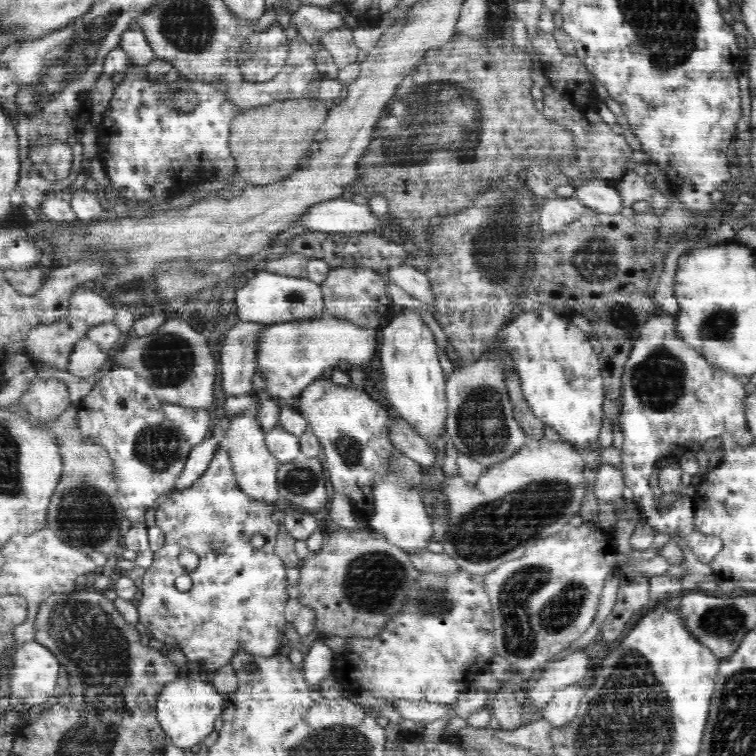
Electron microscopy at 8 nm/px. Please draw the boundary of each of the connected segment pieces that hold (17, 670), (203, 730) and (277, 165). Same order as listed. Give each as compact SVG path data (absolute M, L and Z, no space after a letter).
M34 641L15 647L9 676L11 705L15 702L39 704L50 700L58 682L58 657L49 647Z
M174 680L167 684L158 695L156 715L160 726L174 746L186 749L203 742L216 729L222 714L224 699L212 686L210 680Z
M318 97L286 99L238 113L232 120L229 147L236 161L236 170L241 184L264 186L292 174L301 164L301 158L306 157L310 144L315 141L315 134L322 128L329 114L330 105Z

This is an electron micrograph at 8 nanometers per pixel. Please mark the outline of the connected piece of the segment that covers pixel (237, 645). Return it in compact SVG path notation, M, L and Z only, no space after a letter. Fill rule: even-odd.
M223 442L216 447L208 470L192 486L174 491L156 504L155 524L164 531L165 542L160 550L154 552L152 565L146 569L142 578L142 598L136 606L138 621L146 626L152 641L164 642L166 648L180 648L188 661L201 662L210 674L228 664L238 653L271 657L284 652L284 626L287 622L284 612L290 597L286 591L287 567L275 553L280 524L270 517L274 509L274 505L253 501L242 493ZM254 534L262 534L266 538L261 548L250 545ZM184 548L196 552L200 559L198 568L193 572L188 572L178 562L178 555ZM183 575L192 579L191 588L185 592L174 585L176 578Z

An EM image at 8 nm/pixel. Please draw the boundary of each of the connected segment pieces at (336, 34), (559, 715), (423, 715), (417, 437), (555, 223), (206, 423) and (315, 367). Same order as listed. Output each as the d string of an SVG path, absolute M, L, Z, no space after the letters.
M340 27L322 35L320 43L331 53L338 69L361 60L362 54L354 43L352 31L352 29Z
M572 684L555 691L552 700L547 704L546 709L541 713L553 728L562 728L570 724L578 714L578 704L584 698L584 686Z
M396 699L391 704L394 704L394 709L402 717L421 723L434 722L434 720L440 720L440 718L450 720L452 716L449 716L449 711L454 710L454 706L456 706L455 703L440 704L404 699Z
M393 417L393 420L390 430L392 442L400 448L407 458L418 462L423 468L433 466L437 461L437 452L432 450L429 440L413 430L413 427L404 419Z
M578 197L548 198L542 206L538 206L538 224L540 232L554 234L562 231L567 223L582 215L586 206Z
M162 402L166 417L172 420L193 447L210 436L212 420L207 409L191 409L182 405Z
M322 314L318 319L302 319L265 325L258 340L256 366L268 379L262 395L282 403L293 401L332 366L347 363L361 365L370 361L378 350L377 327L358 326L349 319Z

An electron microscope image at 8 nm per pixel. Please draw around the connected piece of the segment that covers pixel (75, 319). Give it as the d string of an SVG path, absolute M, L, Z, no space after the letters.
M83 284L79 285L71 294L68 316L64 320L54 322L52 326L42 324L30 329L23 340L23 346L25 346L23 353L33 358L33 366L46 365L64 370L70 362L69 358L74 350L74 344L82 338L87 338L87 332L92 326L112 321L115 314L116 305L106 300L100 293L96 293L94 289L84 287Z

